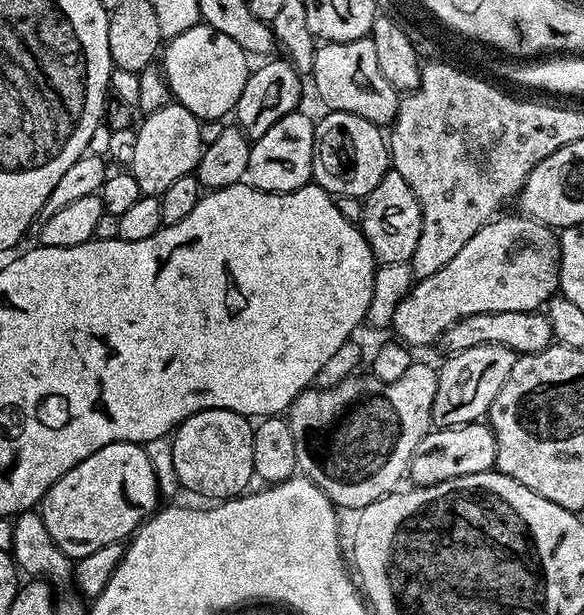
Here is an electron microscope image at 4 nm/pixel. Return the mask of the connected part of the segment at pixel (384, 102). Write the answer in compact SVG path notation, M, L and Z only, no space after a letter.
M371 37L349 42L325 41L317 45L310 77L316 85L317 96L328 105L329 111L357 114L381 128L396 121L396 110L400 106L398 91L392 87L390 80L386 80L386 76L382 76Z

